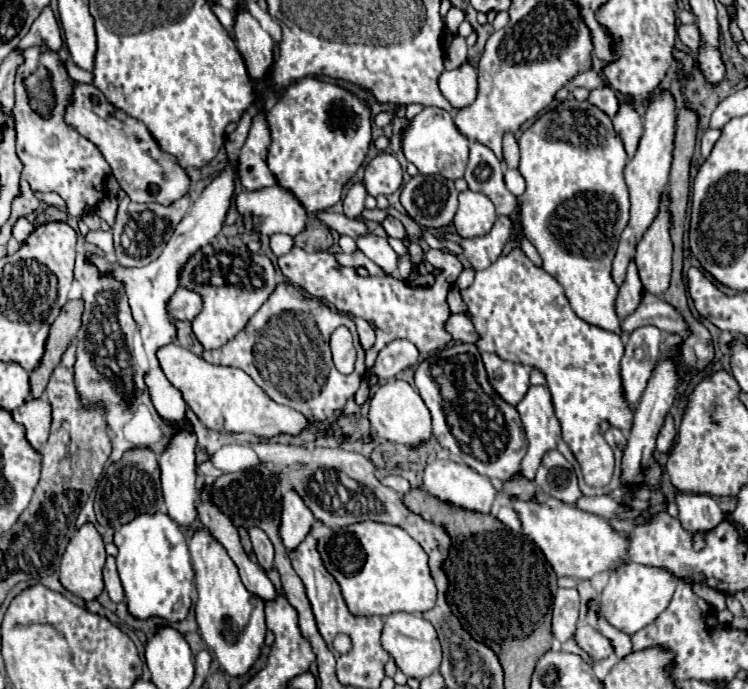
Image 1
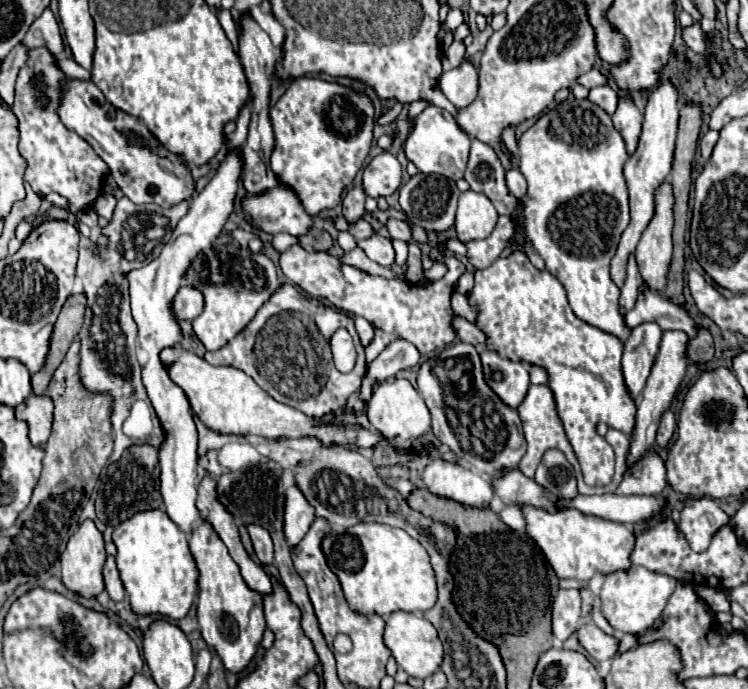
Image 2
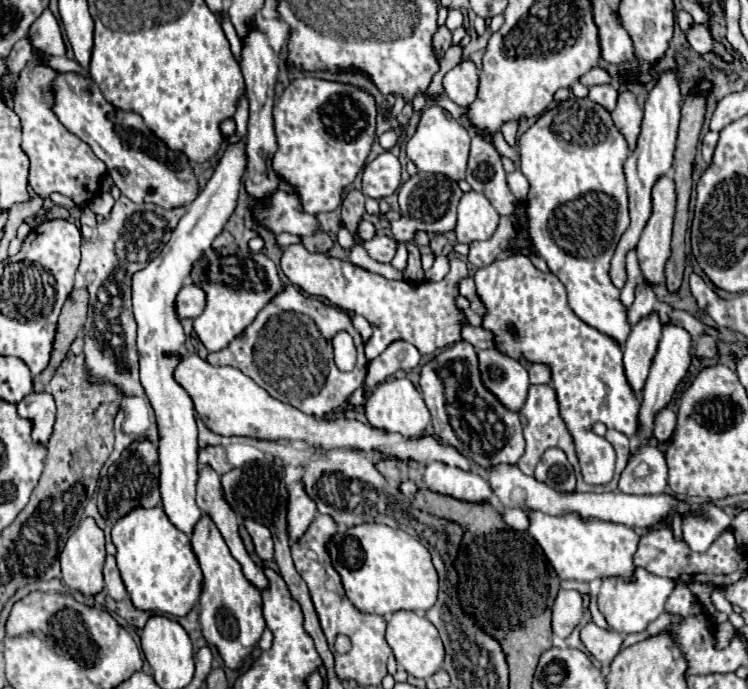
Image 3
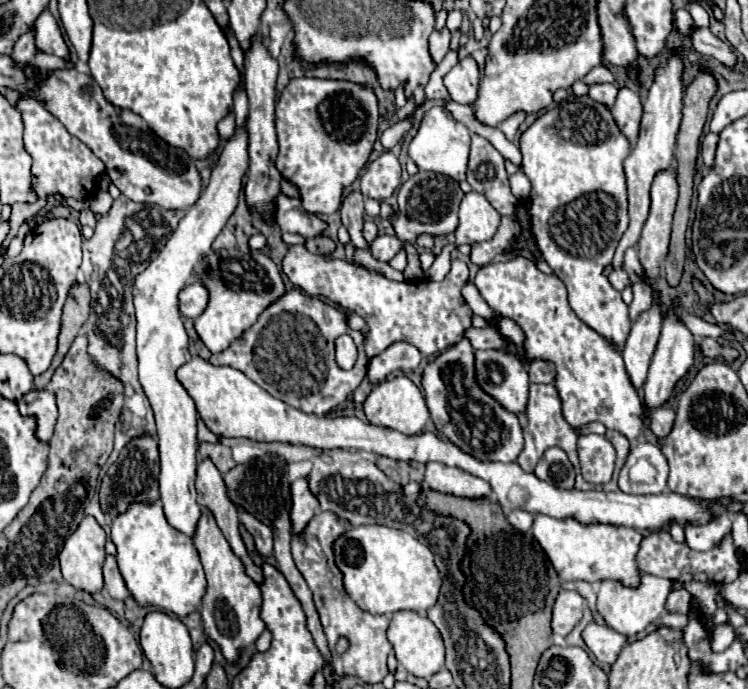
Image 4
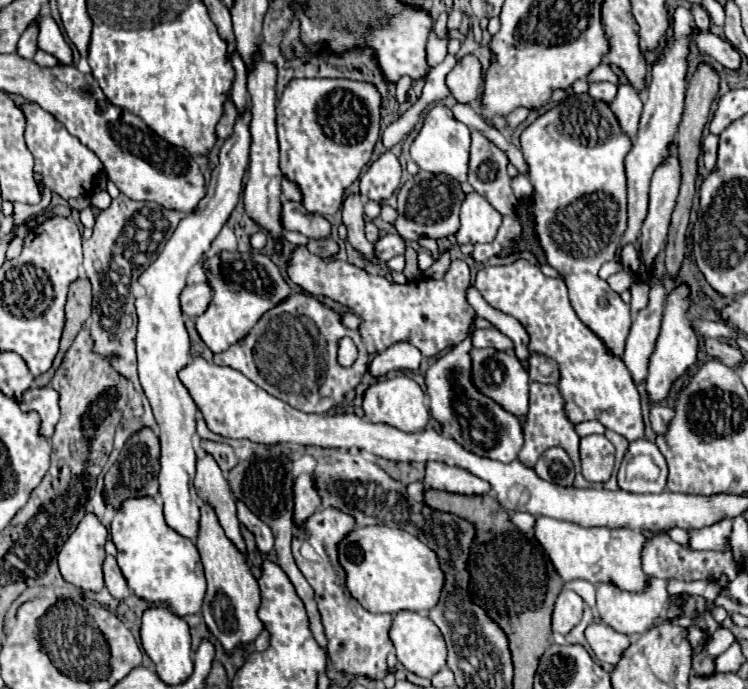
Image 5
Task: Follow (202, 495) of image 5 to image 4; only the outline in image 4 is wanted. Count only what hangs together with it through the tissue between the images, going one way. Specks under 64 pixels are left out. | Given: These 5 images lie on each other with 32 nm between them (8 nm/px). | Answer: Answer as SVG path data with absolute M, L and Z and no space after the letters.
M202 460L198 464L198 478L196 478L196 490L198 490L198 504L206 510L212 512L218 528L222 530L222 534L226 536L232 552L240 558L240 562L246 568L246 574L256 582L262 584L264 582L264 574L262 568L258 568L246 548L244 542L240 538L238 532L238 512L234 508L234 504L228 500L228 494L224 492L224 480L222 474L214 468L214 464L210 460Z

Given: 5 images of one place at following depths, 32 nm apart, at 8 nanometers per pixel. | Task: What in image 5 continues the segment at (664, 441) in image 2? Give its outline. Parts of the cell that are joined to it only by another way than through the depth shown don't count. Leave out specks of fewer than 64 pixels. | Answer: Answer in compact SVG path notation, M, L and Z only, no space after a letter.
M660 404L650 406L650 424L652 424L652 430L656 434L666 434L672 418L674 418L672 408L666 408L666 406L660 406Z

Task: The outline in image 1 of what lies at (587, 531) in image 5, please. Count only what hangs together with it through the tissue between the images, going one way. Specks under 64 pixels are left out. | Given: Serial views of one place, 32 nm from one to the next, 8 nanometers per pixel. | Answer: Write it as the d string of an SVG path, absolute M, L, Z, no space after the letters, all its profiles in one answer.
M536 490L532 500L520 500L512 496L510 506L518 512L522 534L542 550L558 576L590 580L598 572L610 566L616 568L626 560L626 532L616 530L610 522L596 514L584 512L572 504L564 504L540 490Z

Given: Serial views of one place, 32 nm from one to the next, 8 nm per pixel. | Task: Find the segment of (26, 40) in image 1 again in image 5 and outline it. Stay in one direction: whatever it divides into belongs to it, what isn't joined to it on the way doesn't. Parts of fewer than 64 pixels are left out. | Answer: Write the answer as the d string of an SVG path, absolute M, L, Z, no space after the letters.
M40 16L36 20L36 24L38 24L38 48L56 56L66 66L72 64L72 50L66 44L54 18L52 16Z

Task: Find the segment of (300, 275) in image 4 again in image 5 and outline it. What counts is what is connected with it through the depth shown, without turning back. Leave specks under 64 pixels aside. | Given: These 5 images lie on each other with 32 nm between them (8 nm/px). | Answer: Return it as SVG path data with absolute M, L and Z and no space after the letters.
M296 246L288 258L286 272L306 294L326 296L358 314L364 320L362 340L368 354L378 354L394 342L410 342L422 352L422 356L432 358L462 342L472 322L472 308L464 296L464 290L470 286L470 270L462 260L452 260L450 270L440 282L424 278L420 282L396 284L384 276L372 276L350 262L336 258L324 260L310 254L306 246Z

